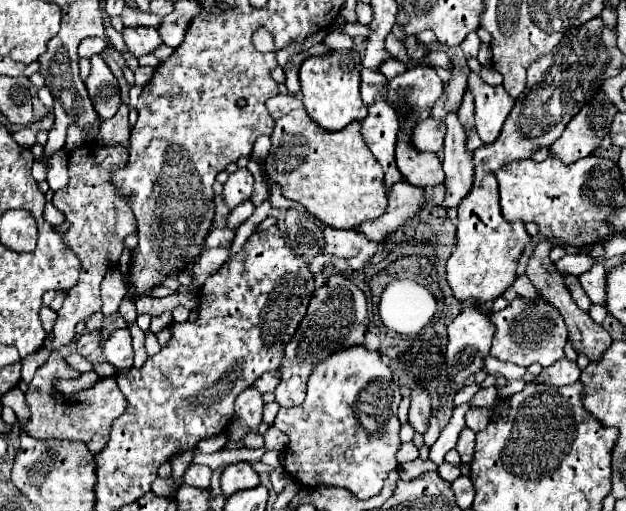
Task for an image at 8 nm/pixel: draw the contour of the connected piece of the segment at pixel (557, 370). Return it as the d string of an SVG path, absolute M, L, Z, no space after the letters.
M567 358L555 362L549 368L543 368L543 372L533 380L537 384L551 384L551 386L567 386L579 380L579 366Z

